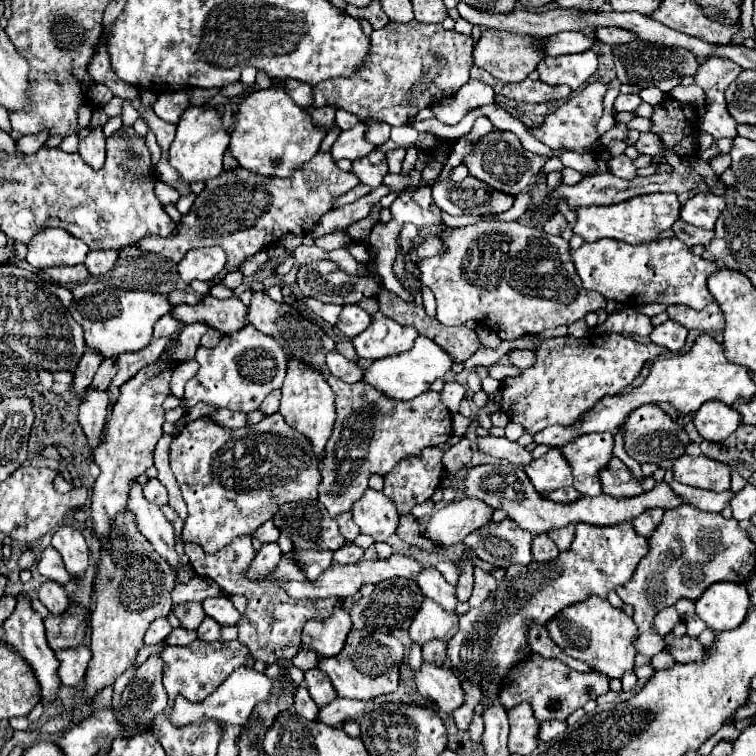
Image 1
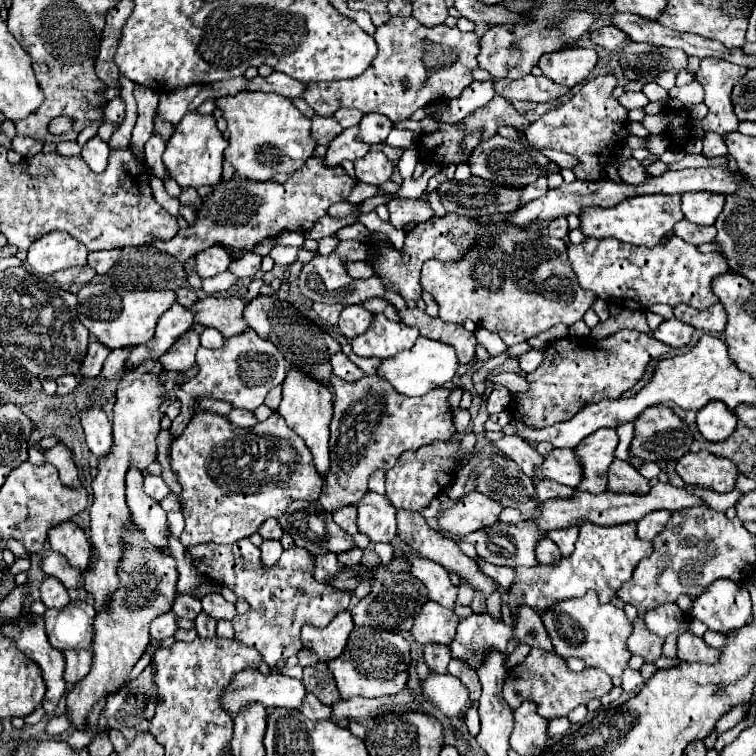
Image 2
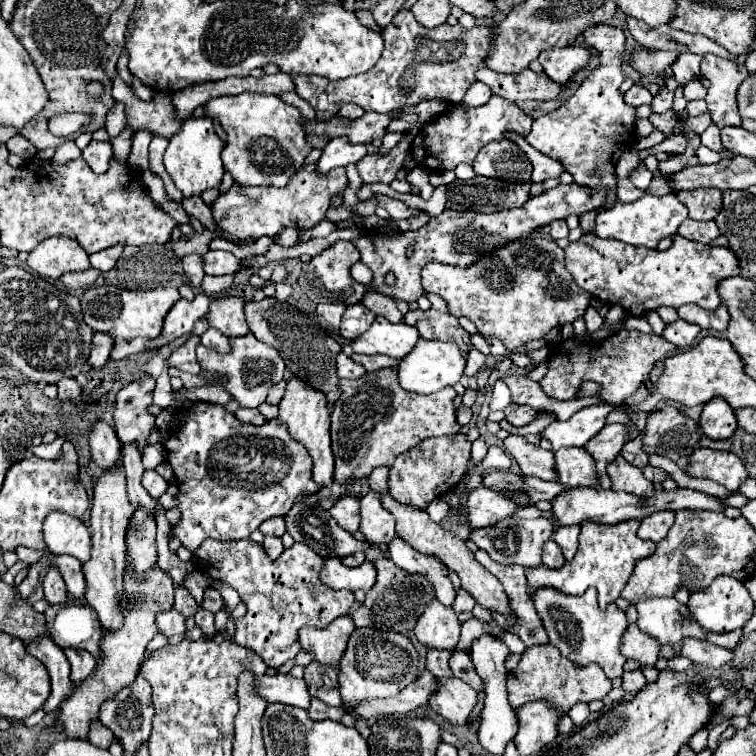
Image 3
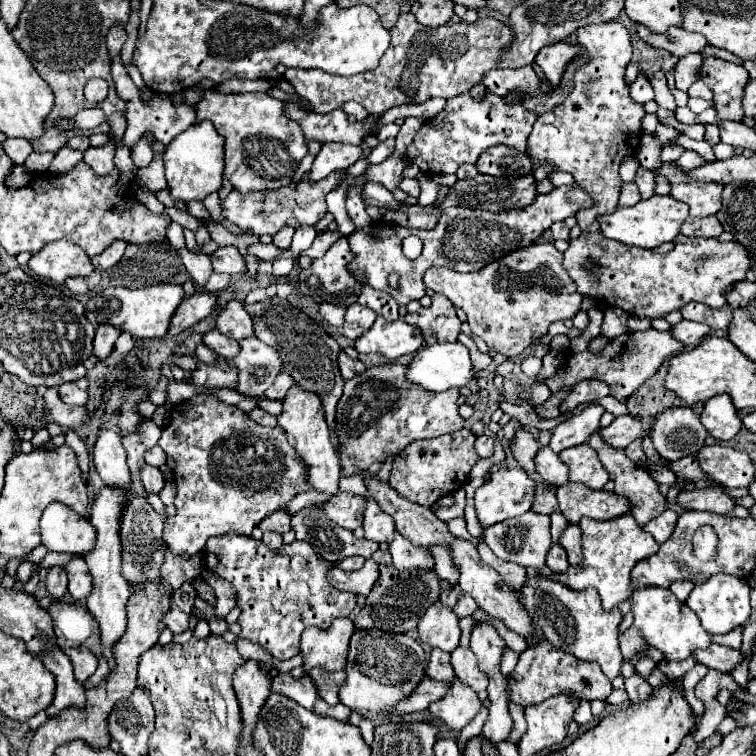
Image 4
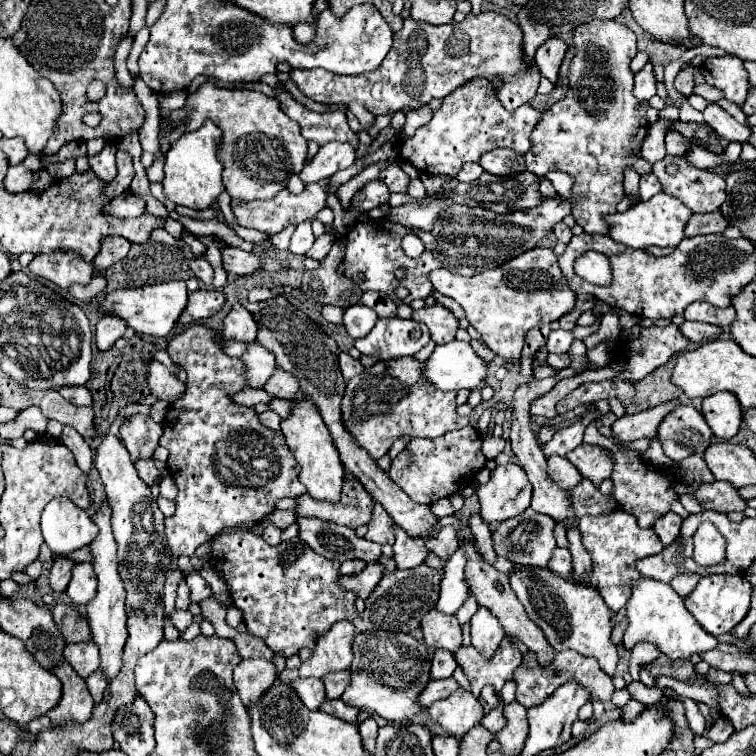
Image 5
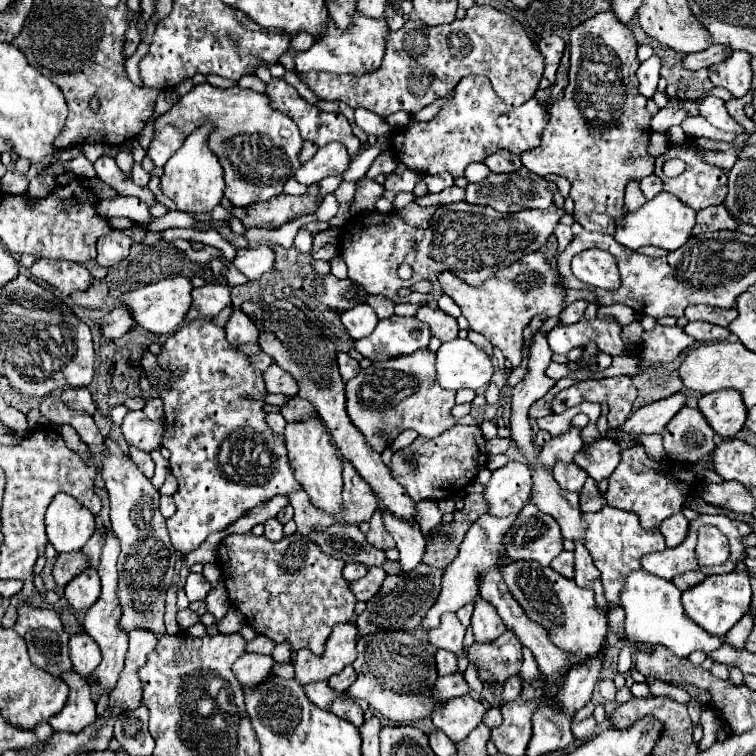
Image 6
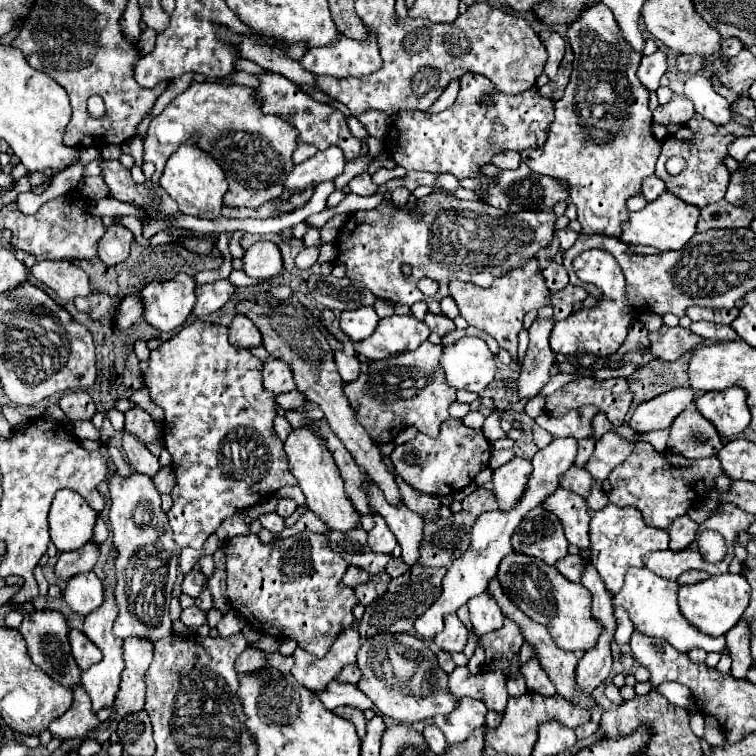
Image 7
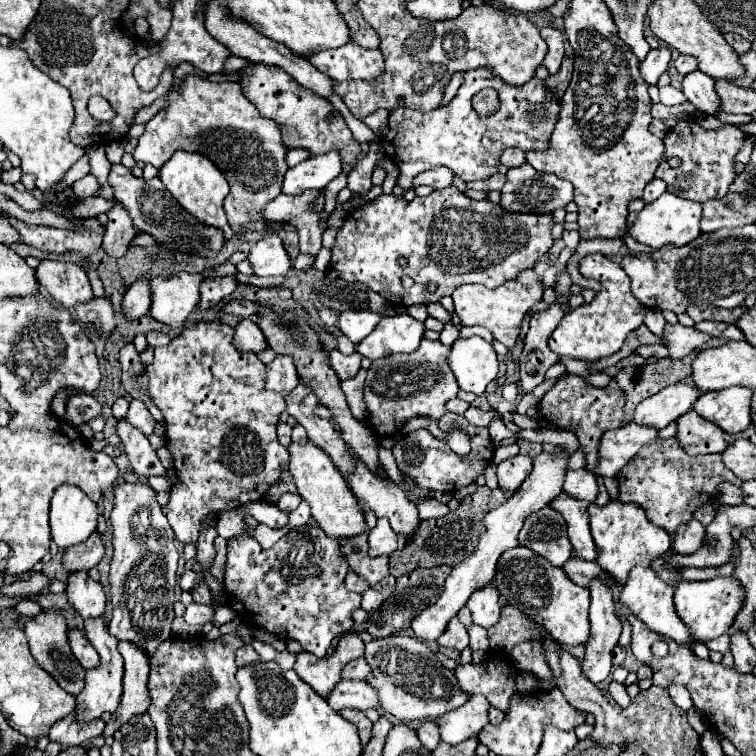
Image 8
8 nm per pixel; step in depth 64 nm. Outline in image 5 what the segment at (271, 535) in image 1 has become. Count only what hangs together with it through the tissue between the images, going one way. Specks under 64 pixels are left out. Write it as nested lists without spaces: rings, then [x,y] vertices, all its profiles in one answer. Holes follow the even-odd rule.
[[[274,510],[268,516],[268,522],[276,524],[280,530],[286,530],[290,524],[294,524],[294,520],[296,520],[296,514],[292,510]]]

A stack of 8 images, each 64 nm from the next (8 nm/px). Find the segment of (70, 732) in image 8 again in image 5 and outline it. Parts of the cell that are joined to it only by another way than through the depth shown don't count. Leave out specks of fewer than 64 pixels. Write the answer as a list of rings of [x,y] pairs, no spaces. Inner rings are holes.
[[[66,660],[52,668],[52,672],[62,682],[62,696],[60,704],[56,704],[56,708],[52,708],[52,712],[48,712],[46,716],[56,726],[64,726],[70,720],[80,724],[86,722],[92,716],[94,708],[94,700],[86,688],[86,682],[74,672],[74,668]]]

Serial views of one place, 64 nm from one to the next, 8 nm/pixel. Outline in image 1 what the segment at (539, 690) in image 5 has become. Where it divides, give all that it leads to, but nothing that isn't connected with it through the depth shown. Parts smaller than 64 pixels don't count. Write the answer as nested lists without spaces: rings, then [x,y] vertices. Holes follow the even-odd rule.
[[[530,654],[526,660],[516,664],[508,676],[500,684],[500,704],[510,710],[520,702],[528,702],[532,706],[532,712],[536,720],[566,720],[574,710],[582,708],[588,700],[596,700],[600,694],[608,692],[608,682],[610,678],[592,672],[592,674],[582,674],[572,668],[568,668],[564,662],[556,658],[542,658],[538,654]]]

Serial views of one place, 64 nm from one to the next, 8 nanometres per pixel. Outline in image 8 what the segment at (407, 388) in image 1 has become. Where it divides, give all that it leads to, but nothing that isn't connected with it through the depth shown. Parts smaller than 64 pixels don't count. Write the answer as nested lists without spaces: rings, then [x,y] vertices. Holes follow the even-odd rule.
[[[480,336],[458,338],[450,348],[448,366],[452,368],[460,390],[472,394],[484,394],[488,382],[498,374],[496,352]]]

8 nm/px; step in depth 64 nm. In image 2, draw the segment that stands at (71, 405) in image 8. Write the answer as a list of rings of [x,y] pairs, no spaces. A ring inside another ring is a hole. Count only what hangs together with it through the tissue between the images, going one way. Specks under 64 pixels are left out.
[[[68,374],[68,376],[58,376],[58,378],[56,378],[56,384],[58,384],[56,394],[66,396],[66,394],[70,394],[70,392],[78,386],[78,380],[76,380],[74,374]]]

